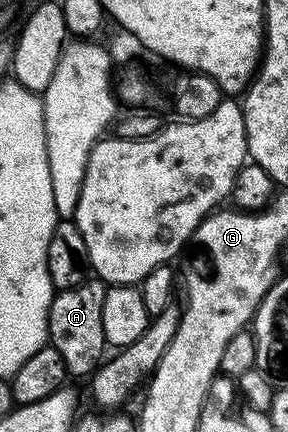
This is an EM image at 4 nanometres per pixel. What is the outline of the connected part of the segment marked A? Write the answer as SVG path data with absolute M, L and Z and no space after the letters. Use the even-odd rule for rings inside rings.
M92 277L74 290L55 294L50 305L49 325L47 327L48 339L51 346L54 346L64 359L67 374L73 378L74 376L85 376L85 378L91 376L103 358L104 349L106 350L106 334L103 332L103 303L106 288L107 284L103 280Z

